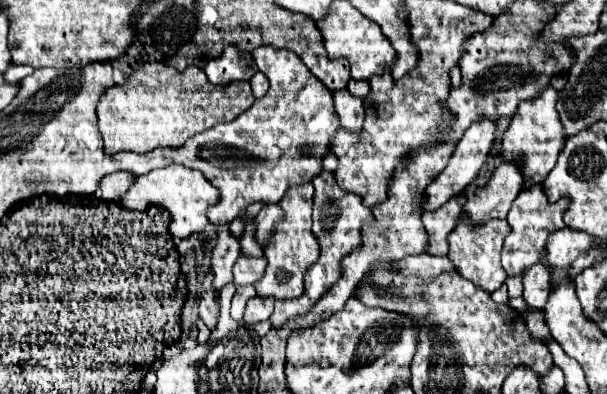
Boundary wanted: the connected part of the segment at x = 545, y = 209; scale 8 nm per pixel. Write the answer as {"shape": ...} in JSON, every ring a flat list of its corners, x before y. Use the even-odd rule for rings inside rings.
{"shape":[[539,185,519,193,519,197,513,201,509,217,507,217,507,221,511,225,511,233,507,235,503,253,501,253,503,269,507,271,507,275,521,275,523,269,527,269,539,261,539,255,545,249,547,237,565,227,563,213,565,213,565,201,557,201,557,205,549,205,549,201,547,201,545,193,541,193]]}

